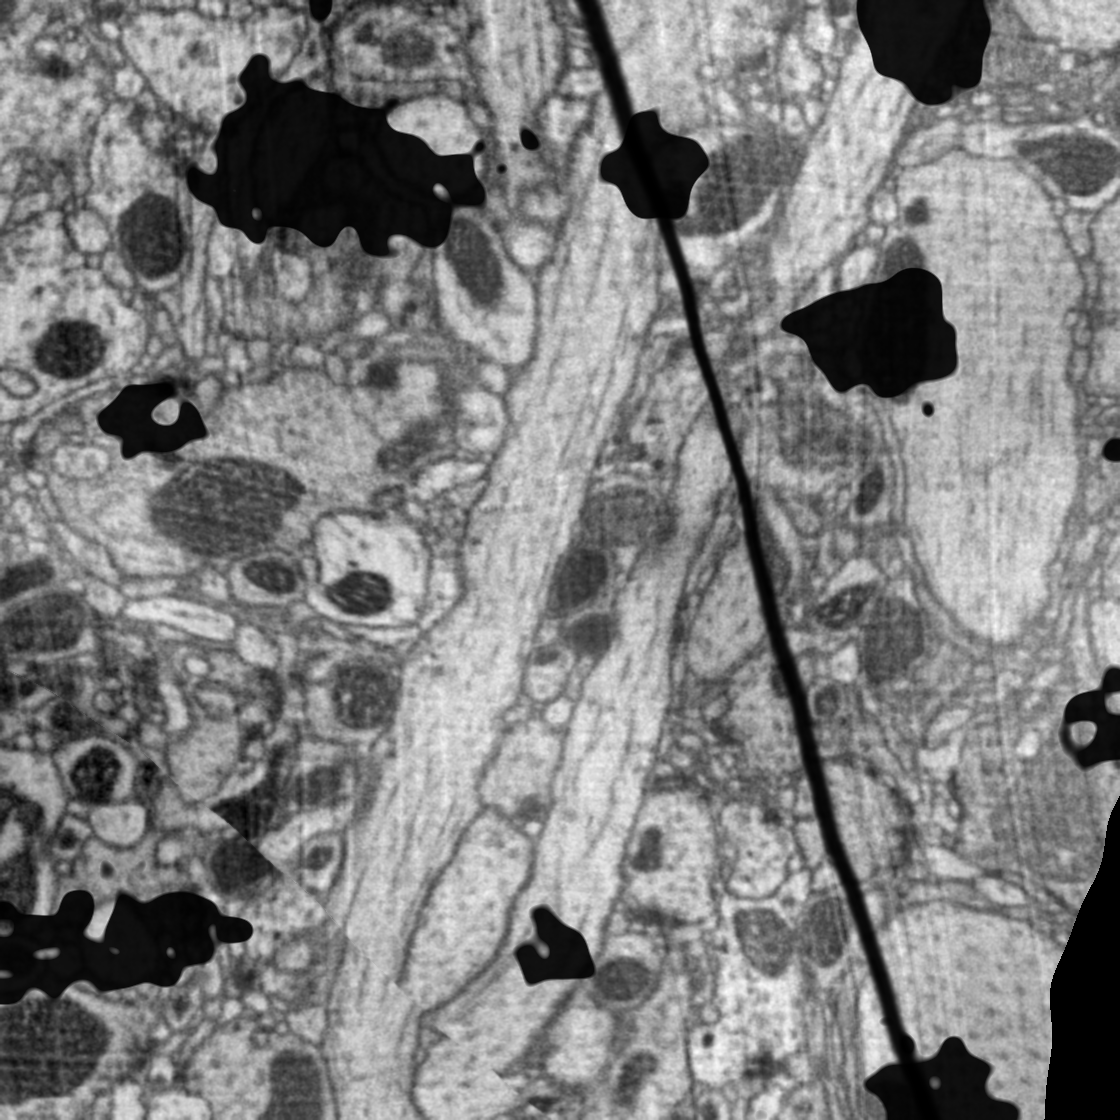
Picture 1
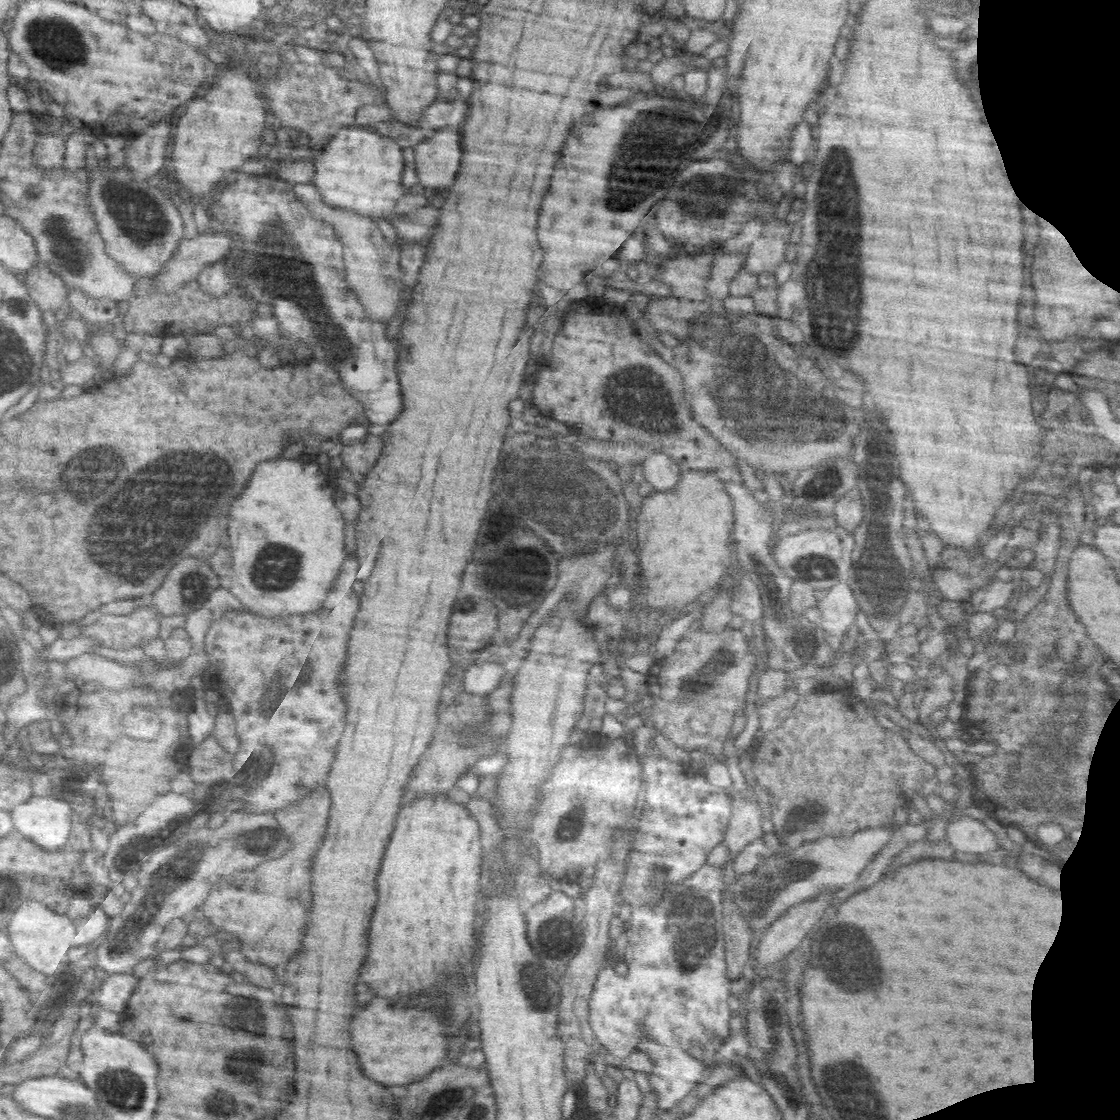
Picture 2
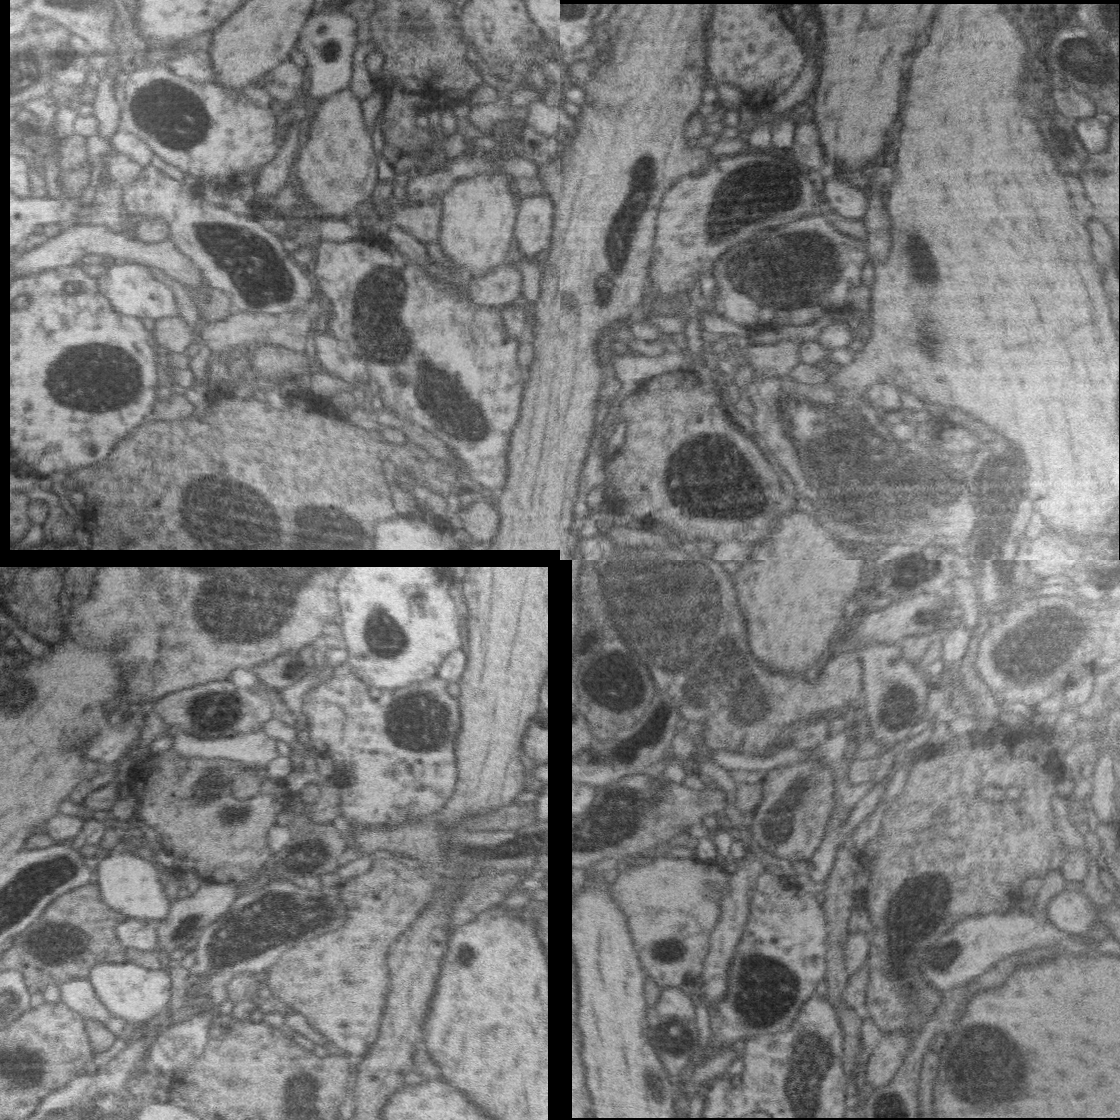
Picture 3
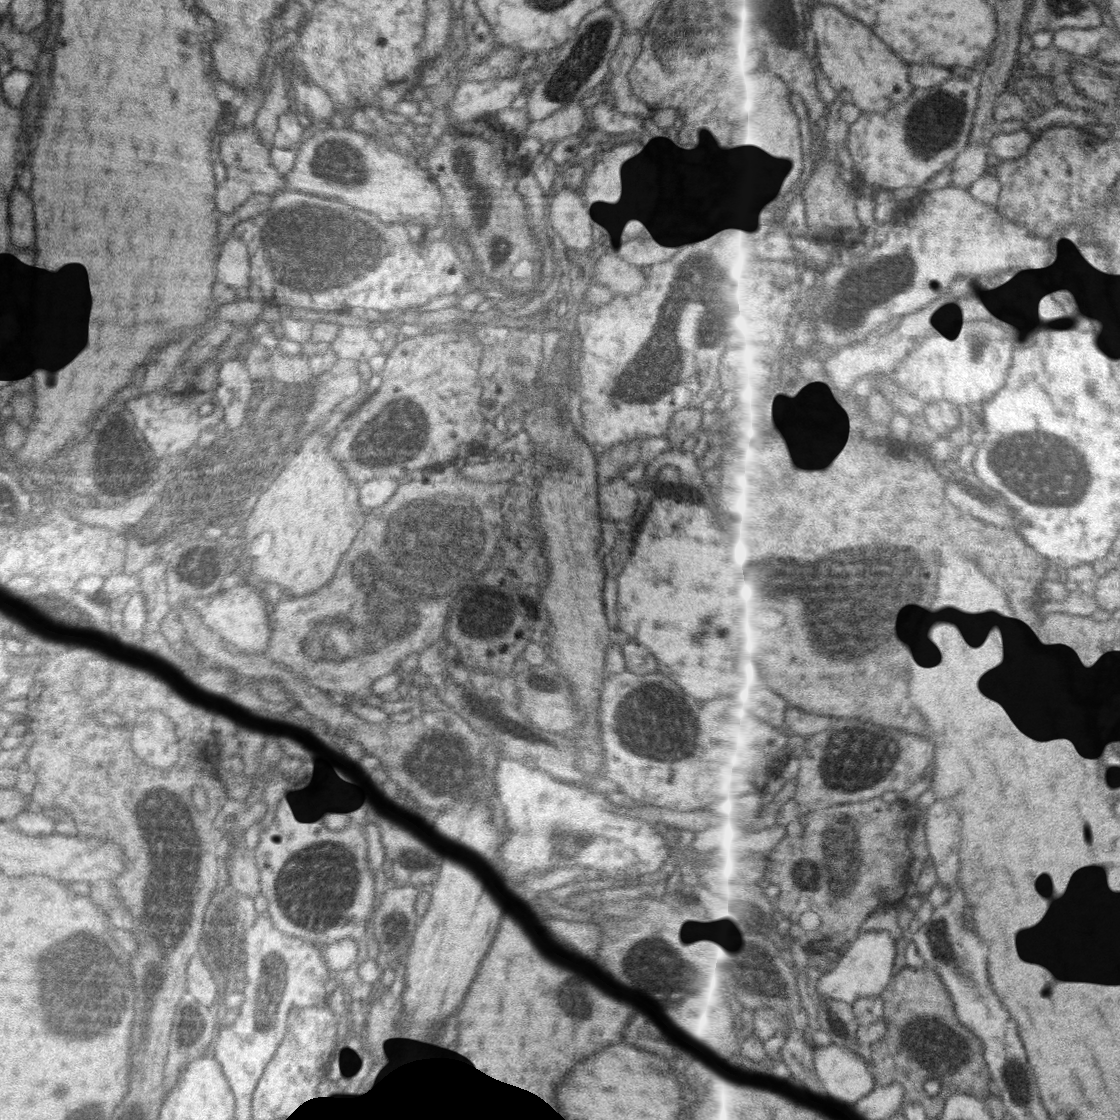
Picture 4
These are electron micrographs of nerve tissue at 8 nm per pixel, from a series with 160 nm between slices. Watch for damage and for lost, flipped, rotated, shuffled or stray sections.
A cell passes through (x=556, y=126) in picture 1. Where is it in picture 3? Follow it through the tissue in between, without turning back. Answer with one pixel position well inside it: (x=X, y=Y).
(x=534, y=229)

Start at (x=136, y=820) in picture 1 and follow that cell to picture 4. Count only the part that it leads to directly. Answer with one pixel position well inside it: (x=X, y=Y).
(x=866, y=967)

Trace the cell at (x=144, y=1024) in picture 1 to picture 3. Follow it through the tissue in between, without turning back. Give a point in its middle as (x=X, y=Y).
(x=5, y=1074)

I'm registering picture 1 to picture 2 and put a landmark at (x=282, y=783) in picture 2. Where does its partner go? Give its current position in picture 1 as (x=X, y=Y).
(x=325, y=815)

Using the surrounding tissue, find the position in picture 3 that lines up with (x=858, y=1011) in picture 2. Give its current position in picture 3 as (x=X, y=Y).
(x=976, y=1106)

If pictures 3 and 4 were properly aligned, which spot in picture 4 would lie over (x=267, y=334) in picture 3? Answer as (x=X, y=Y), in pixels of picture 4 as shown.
(x=829, y=370)

